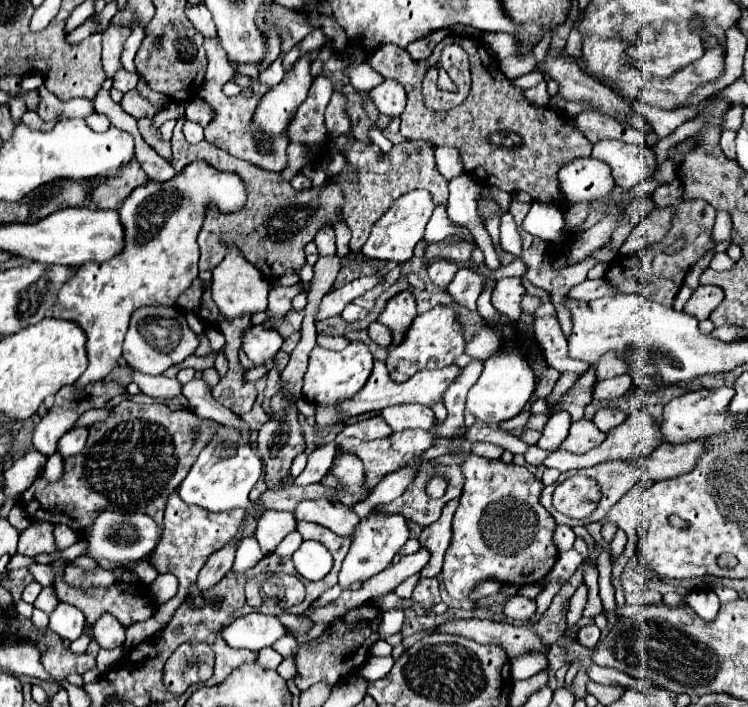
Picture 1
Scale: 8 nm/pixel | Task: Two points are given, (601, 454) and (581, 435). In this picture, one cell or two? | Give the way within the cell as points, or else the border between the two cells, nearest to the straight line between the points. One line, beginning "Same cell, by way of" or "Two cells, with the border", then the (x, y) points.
Two cells, with the border (559, 449), (579, 455), (585, 454), (600, 446), (607, 438), (607, 435)

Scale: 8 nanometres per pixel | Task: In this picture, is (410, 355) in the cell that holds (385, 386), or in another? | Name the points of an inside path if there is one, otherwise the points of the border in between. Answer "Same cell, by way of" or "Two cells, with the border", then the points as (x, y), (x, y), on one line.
Two cells, with the border (385, 362), (390, 378), (394, 382), (399, 383), (407, 382), (420, 370), (440, 369), (453, 365)

